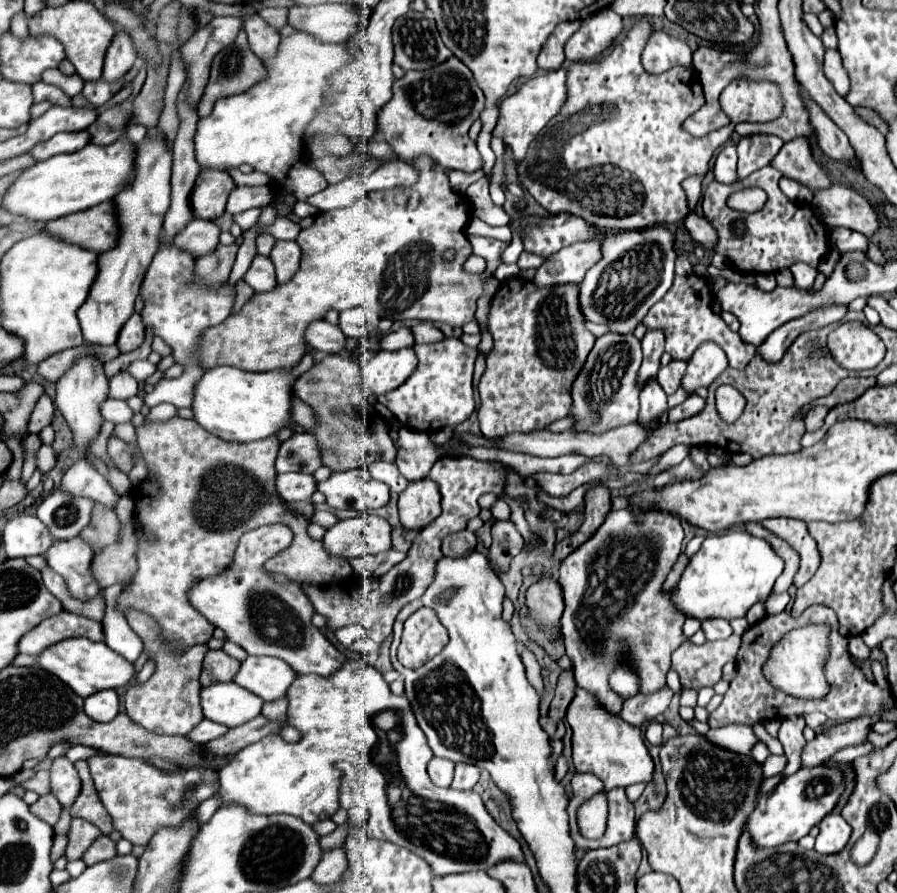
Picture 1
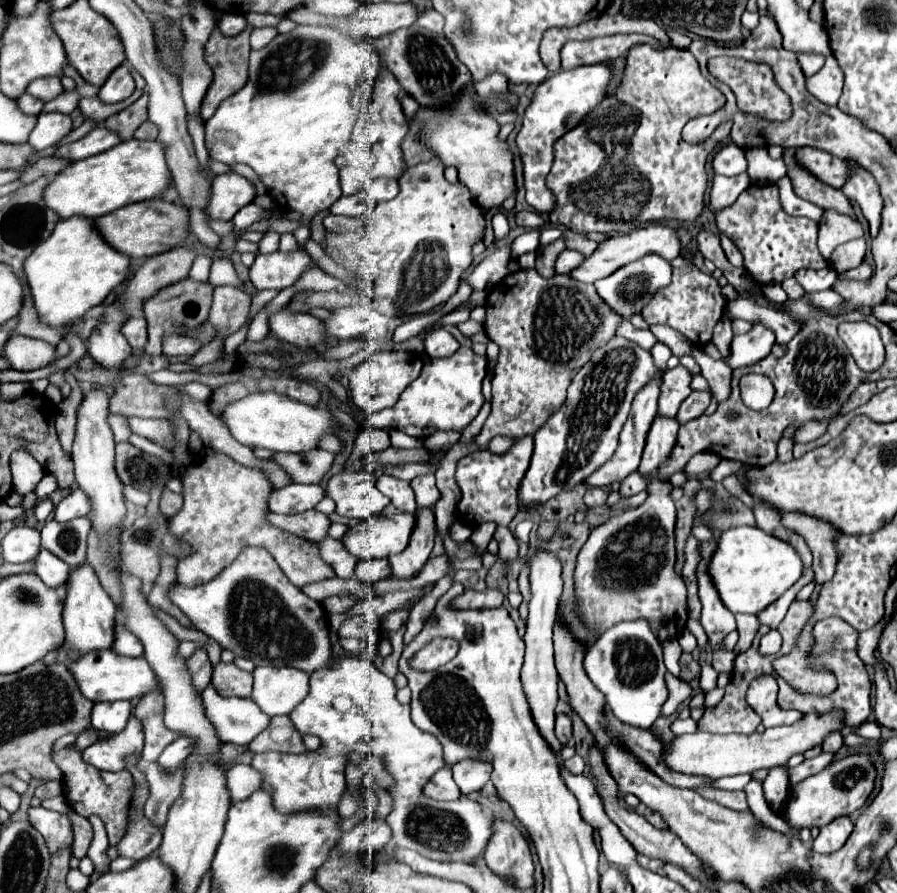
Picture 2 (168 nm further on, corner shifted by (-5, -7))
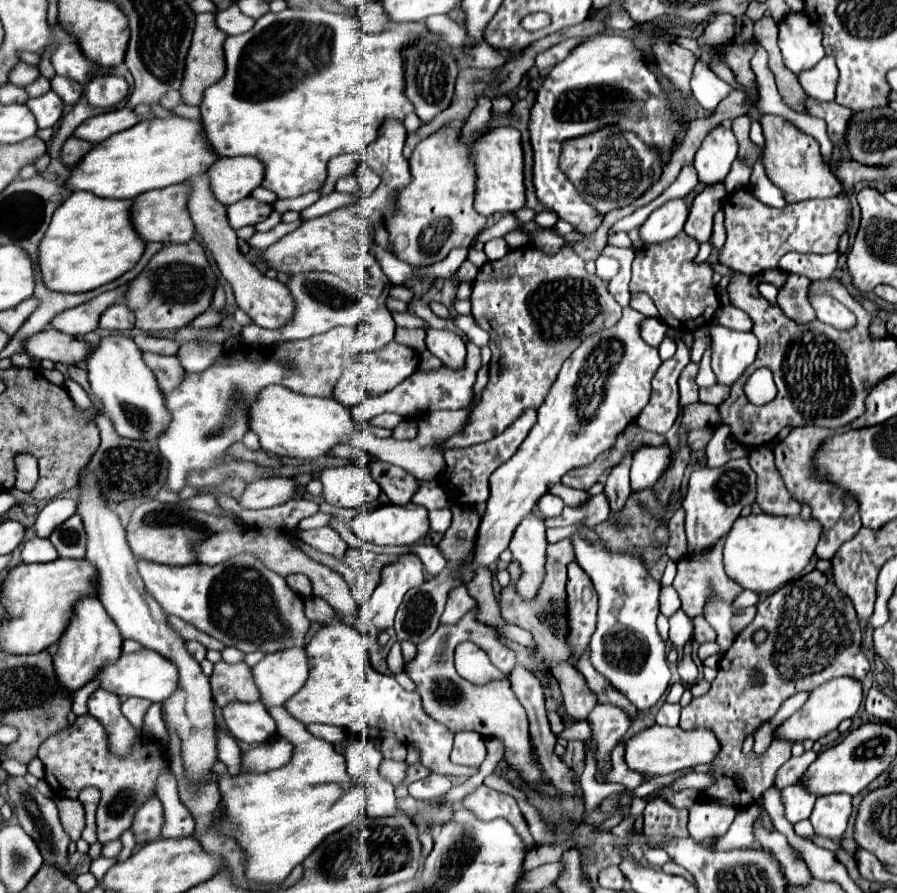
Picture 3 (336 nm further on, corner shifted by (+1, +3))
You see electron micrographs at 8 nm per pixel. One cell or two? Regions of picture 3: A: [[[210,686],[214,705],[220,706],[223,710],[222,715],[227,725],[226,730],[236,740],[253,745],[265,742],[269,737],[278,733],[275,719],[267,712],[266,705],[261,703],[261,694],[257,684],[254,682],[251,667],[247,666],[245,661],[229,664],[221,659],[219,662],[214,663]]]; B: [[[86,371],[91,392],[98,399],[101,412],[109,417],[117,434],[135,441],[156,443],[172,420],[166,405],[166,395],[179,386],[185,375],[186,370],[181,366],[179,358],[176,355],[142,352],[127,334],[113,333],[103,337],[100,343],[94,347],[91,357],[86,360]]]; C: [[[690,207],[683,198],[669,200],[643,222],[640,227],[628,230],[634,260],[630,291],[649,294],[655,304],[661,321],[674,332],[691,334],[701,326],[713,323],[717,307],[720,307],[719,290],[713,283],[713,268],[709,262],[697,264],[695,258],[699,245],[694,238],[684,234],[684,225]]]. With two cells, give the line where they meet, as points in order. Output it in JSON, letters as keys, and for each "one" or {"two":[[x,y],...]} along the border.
{"A":{"two":[[259,701],[230,701],[222,709]]},"B":{"two":[[142,352],[141,356],[144,363],[153,372],[158,386],[165,395]]},"C":{"two":[[640,227],[638,230],[639,236],[649,243],[665,241],[682,232]]}}

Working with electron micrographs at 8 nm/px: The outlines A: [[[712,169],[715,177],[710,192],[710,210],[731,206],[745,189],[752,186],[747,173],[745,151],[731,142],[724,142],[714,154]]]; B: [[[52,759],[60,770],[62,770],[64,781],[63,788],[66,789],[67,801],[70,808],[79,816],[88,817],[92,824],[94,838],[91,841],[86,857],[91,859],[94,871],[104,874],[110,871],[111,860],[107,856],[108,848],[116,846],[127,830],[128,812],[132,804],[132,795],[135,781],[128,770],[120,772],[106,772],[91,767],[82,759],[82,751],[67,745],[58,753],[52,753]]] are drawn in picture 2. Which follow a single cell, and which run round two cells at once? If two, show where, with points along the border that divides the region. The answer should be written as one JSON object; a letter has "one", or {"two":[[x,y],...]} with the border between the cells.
{"A":{"two":[[745,171],[732,176],[715,175]]},"B":{"two":[[88,817],[96,815],[99,818],[106,832],[109,845]]}}

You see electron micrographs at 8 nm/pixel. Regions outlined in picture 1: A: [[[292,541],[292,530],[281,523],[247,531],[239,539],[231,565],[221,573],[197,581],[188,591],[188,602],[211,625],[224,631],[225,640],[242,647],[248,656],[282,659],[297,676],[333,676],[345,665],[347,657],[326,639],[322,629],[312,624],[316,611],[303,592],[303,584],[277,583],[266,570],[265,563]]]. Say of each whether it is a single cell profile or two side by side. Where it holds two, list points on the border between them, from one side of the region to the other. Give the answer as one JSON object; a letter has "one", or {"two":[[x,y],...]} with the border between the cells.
{"A":"one"}

